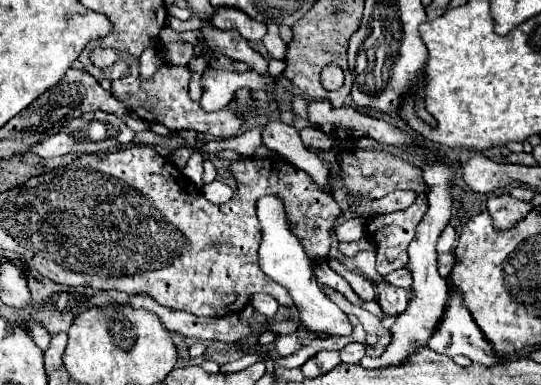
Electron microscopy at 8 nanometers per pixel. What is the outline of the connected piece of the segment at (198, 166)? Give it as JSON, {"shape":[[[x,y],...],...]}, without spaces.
{"shape":[[[194,153],[194,155],[190,157],[190,161],[188,161],[188,165],[186,165],[184,171],[182,171],[196,187],[202,187],[202,185],[204,185],[204,183],[202,183],[202,171],[204,171],[204,169],[202,169],[202,161],[204,161],[204,159],[202,159],[202,153]]]}

